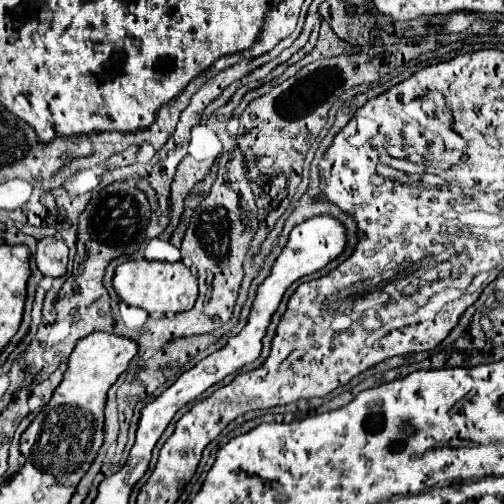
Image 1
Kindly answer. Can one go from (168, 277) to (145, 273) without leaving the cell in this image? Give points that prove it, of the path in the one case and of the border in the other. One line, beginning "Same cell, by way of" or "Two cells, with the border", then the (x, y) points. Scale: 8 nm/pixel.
Same cell, by way of (156, 281)

